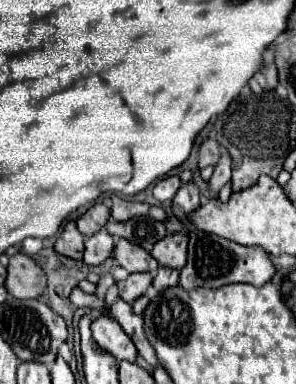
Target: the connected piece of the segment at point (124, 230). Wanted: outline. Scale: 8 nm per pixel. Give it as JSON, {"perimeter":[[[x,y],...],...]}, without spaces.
{"perimeter":[[[133,217],[131,221],[123,221],[123,223],[109,219],[105,229],[109,235],[123,237],[131,243],[141,245],[147,251],[151,251],[153,243],[165,237],[165,225],[153,217]]]}

